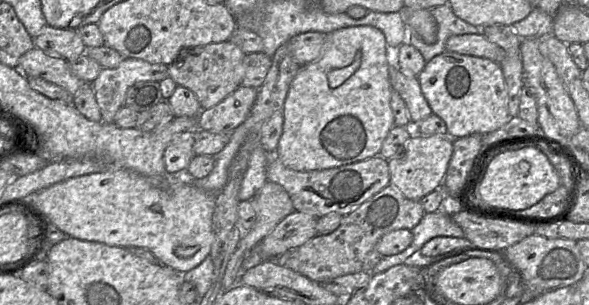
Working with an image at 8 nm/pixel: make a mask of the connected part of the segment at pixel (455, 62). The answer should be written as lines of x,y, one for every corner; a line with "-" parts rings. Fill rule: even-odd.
444,51
427,62
417,78
432,112
445,122
447,135
453,139
471,134
491,133
500,129
512,118
508,111
508,93
503,70
501,65
493,60

